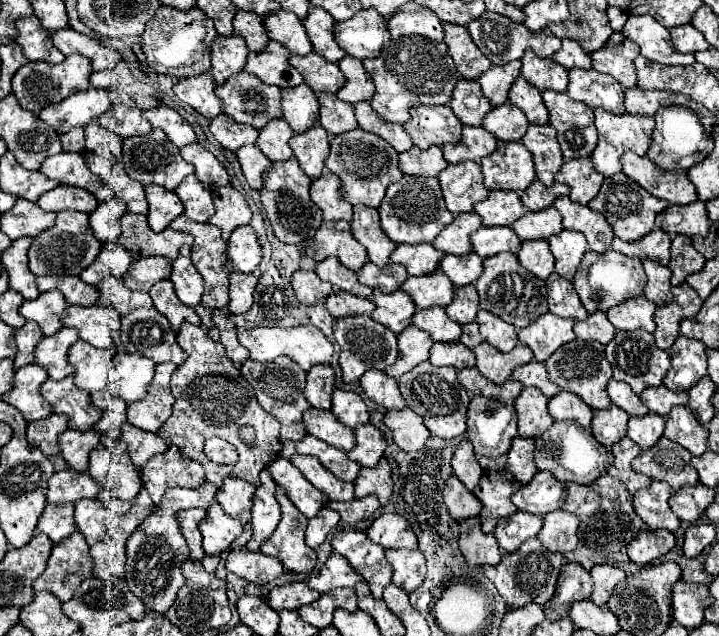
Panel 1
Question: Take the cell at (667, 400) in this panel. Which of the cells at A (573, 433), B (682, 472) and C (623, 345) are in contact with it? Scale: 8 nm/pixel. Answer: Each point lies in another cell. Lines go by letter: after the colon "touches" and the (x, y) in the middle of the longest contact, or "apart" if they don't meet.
A: apart
B: apart
C: touches (650, 386)

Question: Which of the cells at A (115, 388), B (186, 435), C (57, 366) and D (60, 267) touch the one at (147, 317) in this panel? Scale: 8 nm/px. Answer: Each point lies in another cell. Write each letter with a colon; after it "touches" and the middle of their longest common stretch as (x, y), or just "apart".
A: touches (148, 358)
B: touches (181, 348)
C: apart
D: apart

